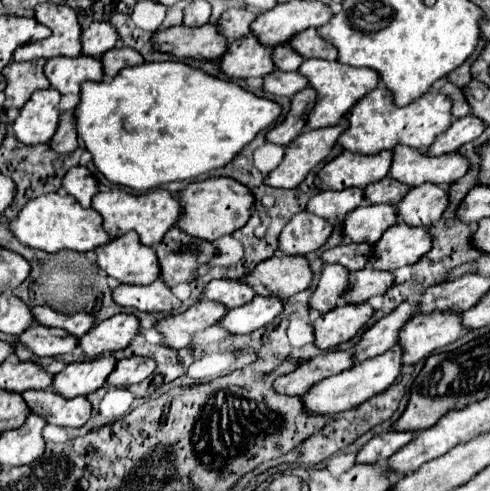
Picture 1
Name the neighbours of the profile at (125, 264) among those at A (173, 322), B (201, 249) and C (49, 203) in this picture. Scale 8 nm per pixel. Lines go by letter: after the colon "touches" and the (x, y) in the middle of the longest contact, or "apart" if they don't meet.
A: apart
B: touches (157, 262)
C: touches (102, 244)

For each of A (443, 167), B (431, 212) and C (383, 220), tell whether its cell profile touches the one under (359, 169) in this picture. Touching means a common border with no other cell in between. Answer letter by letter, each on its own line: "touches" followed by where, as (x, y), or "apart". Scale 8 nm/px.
A: touches (391, 163)
B: apart
C: apart

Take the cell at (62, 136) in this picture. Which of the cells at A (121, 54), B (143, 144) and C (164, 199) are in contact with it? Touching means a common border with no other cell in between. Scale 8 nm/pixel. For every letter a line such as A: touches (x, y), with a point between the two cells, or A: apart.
A: apart
B: touches (75, 130)
C: apart

